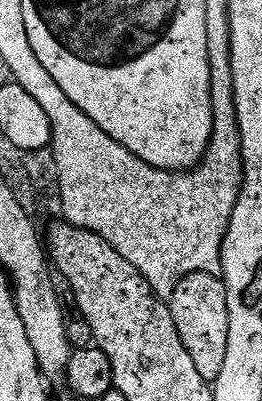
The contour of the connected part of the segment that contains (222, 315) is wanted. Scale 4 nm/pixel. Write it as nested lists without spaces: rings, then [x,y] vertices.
[[[194,273],[181,279],[169,308],[177,335],[181,335],[181,343],[185,343],[185,351],[189,351],[201,379],[214,383],[221,375],[221,367],[225,367],[225,351],[229,347],[229,303],[222,280],[208,273]]]

